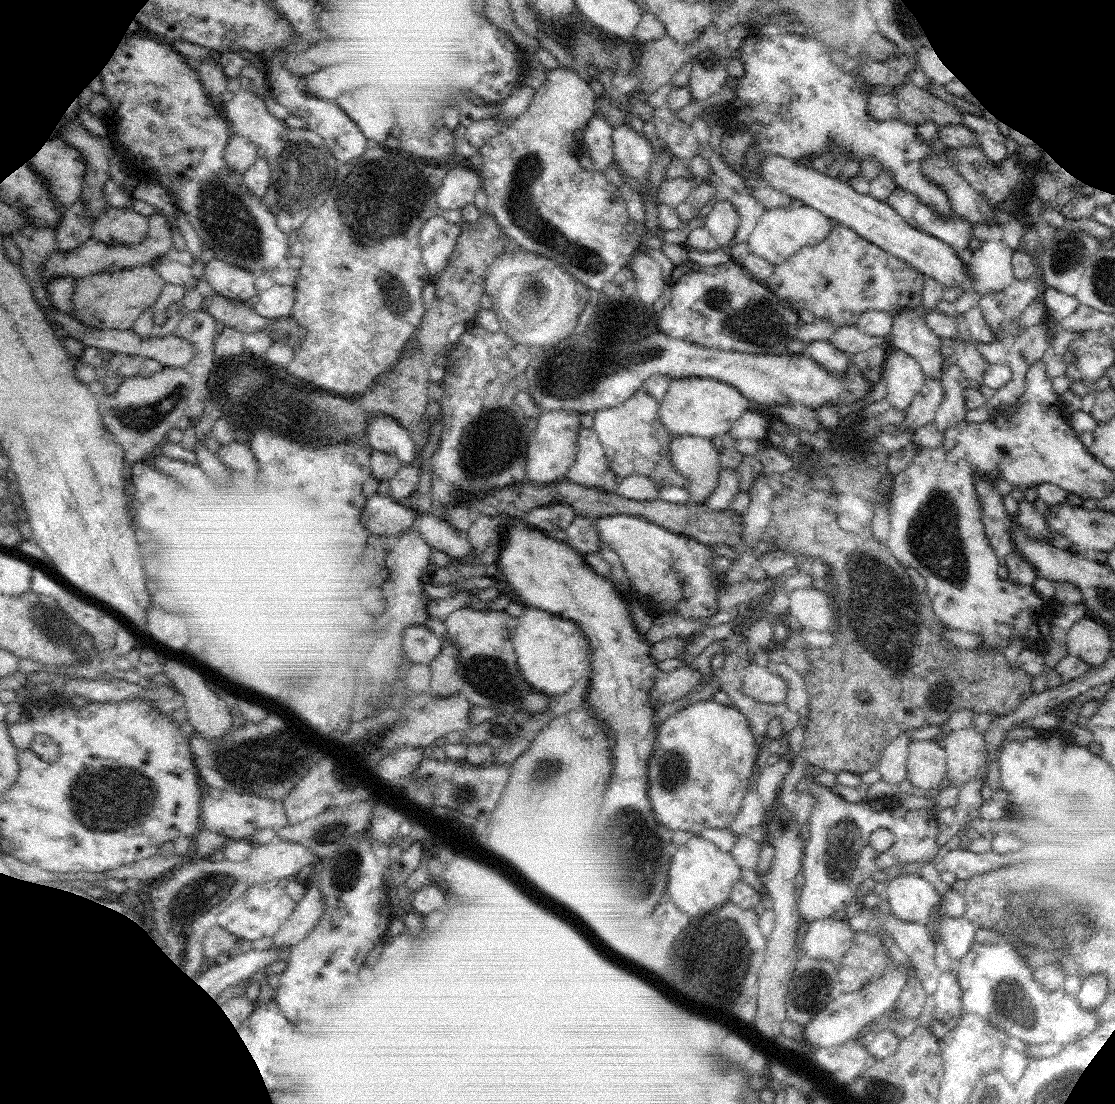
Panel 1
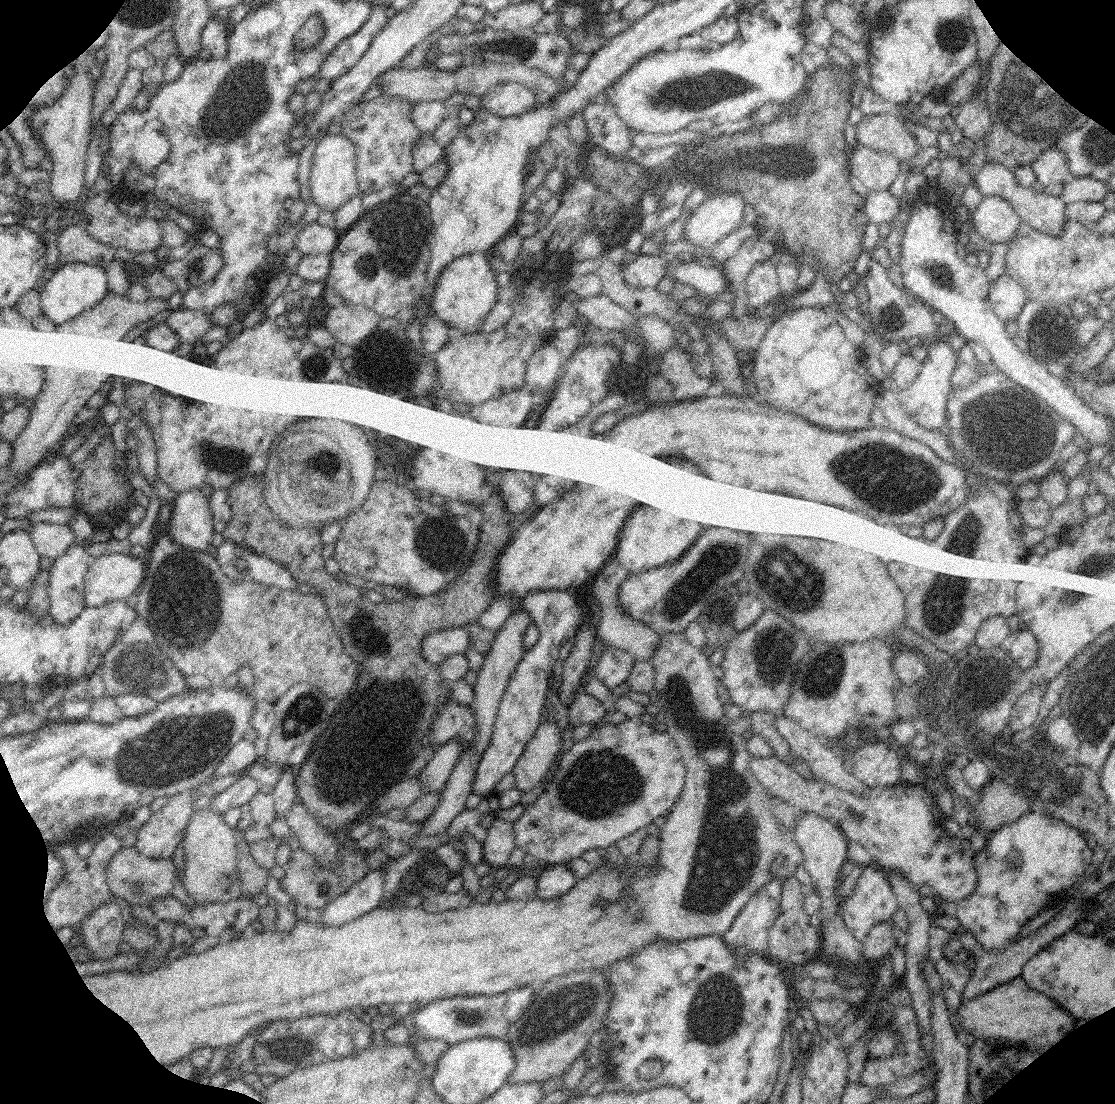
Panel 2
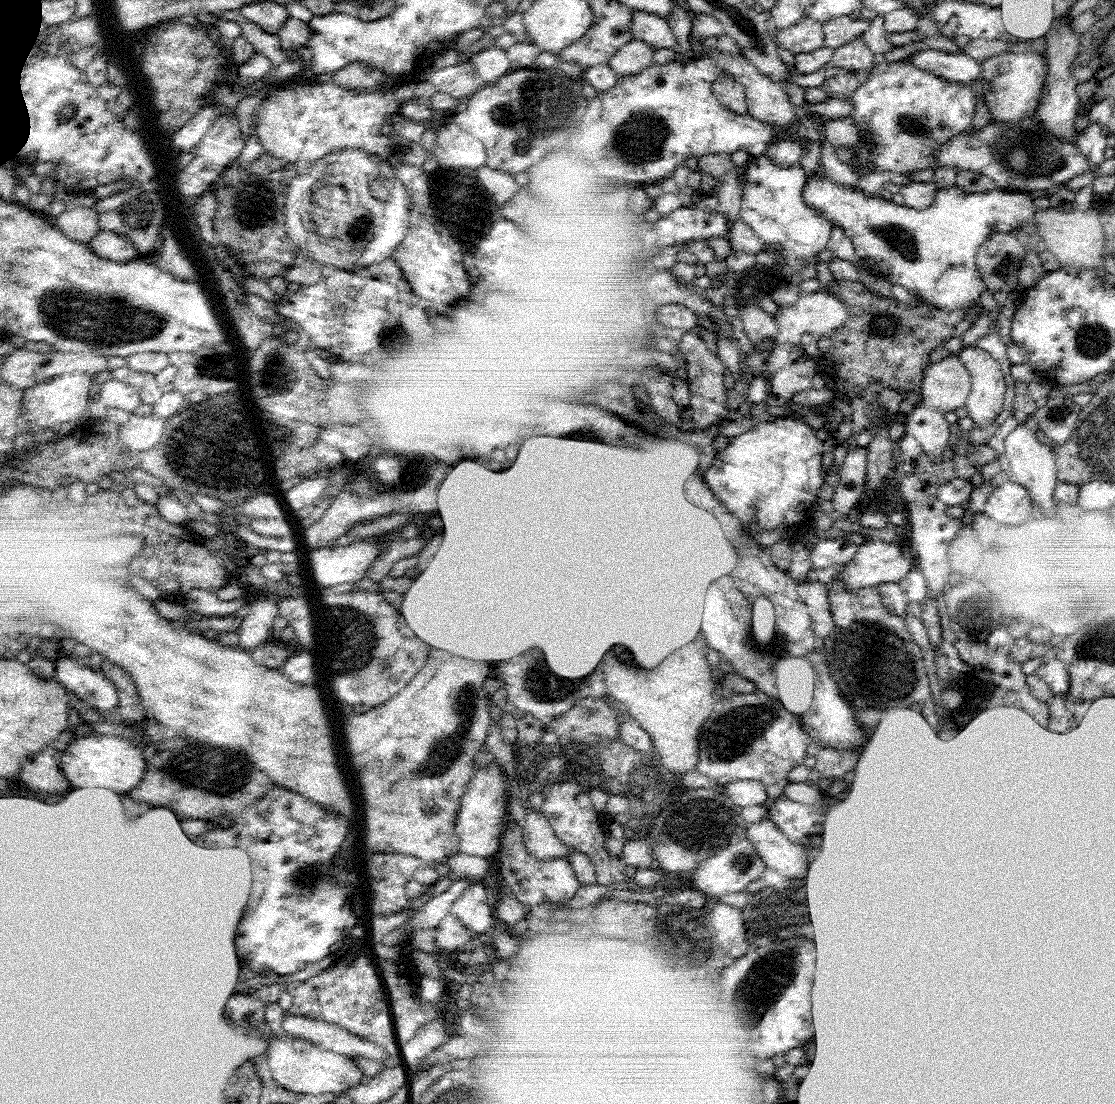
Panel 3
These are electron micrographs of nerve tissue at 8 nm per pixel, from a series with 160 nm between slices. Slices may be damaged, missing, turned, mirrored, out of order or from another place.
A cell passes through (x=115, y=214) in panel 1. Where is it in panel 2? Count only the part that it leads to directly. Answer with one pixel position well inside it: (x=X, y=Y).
(x=158, y=838)

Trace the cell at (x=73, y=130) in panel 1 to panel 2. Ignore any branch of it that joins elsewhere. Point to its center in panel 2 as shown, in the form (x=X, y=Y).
(x=138, y=879)

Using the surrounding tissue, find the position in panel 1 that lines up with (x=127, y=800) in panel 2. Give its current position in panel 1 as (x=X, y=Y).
(x=167, y=193)

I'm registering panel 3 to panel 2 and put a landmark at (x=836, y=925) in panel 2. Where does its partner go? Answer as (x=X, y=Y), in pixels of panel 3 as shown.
(x=423, y=904)

